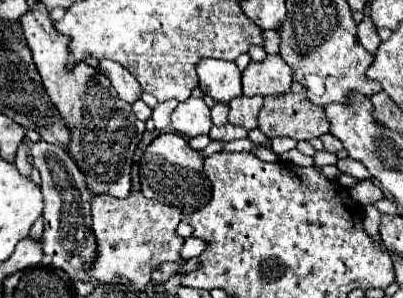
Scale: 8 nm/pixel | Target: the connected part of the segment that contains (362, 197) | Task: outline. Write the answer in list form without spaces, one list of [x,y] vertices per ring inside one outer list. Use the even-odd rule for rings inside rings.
[[[358,181],[354,187],[350,187],[350,195],[360,205],[368,205],[368,203],[376,203],[382,197],[382,191],[372,181]]]

